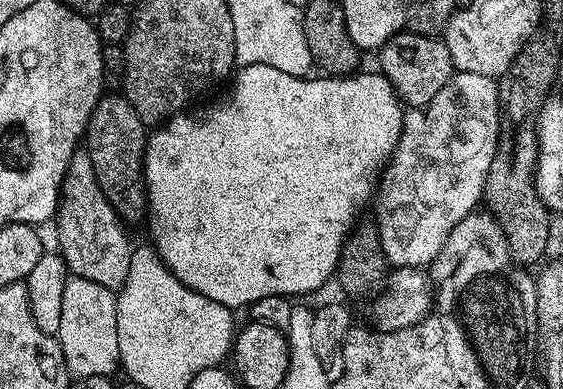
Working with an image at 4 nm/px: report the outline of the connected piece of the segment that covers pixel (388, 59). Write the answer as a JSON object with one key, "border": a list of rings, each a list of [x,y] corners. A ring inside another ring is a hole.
{"border":[[[402,30],[392,36],[382,48],[378,49],[379,64],[382,75],[395,87],[396,93],[408,105],[422,106],[428,104],[455,75],[455,63],[447,49],[446,39],[432,38],[416,30]]]}

